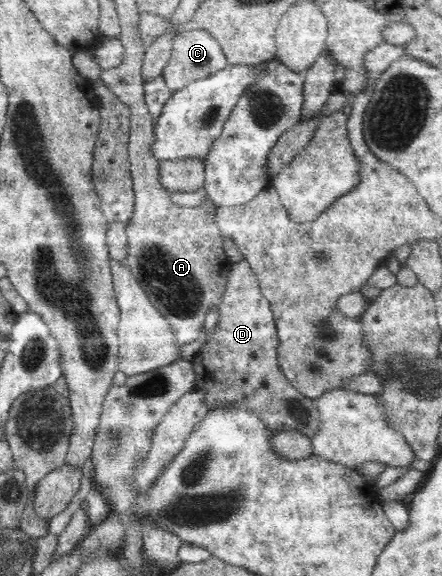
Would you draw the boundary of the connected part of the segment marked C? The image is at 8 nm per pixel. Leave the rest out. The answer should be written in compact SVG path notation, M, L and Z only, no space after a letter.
M188 30L176 34L173 38L173 51L167 65L163 68L163 77L172 91L184 88L195 80L202 80L227 67L227 58L219 42L206 30Z

